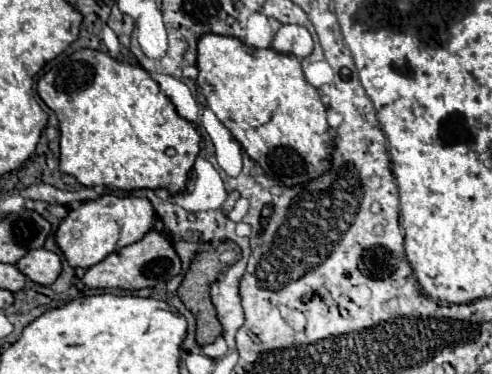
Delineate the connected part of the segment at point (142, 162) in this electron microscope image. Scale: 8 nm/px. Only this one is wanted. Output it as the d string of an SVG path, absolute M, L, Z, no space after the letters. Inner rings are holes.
M80 49L58 59L40 79L38 95L58 115L60 121L60 172L74 175L82 185L106 185L122 191L134 189L168 189L178 193L188 181L194 159L200 153L200 135L196 127L182 119L158 83L142 67L120 63L110 55L94 49ZM174 149L174 155L166 151Z

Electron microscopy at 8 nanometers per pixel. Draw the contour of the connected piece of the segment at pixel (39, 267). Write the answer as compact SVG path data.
M34 249L32 253L26 253L16 265L28 279L40 285L52 285L62 271L60 257L48 249Z

